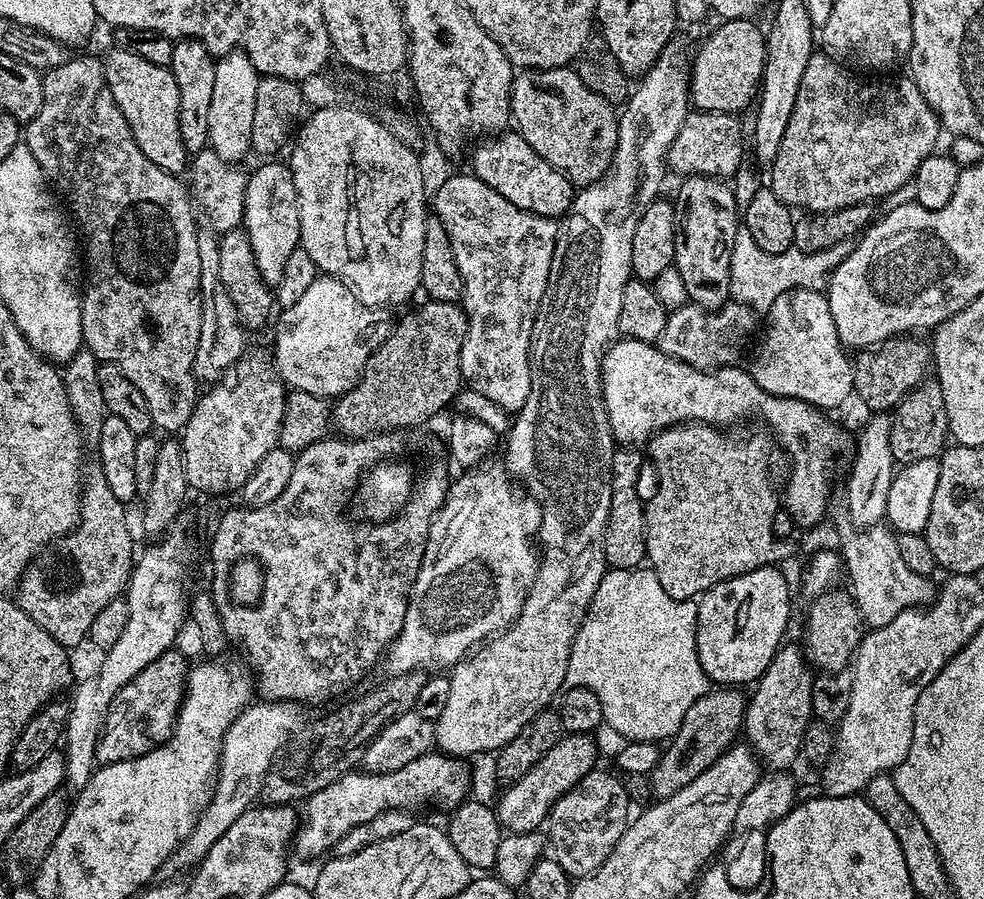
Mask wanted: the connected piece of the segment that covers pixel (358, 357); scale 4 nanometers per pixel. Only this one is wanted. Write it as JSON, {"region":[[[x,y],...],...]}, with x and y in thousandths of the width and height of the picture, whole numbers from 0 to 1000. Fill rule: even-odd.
{"region":[[[326,306],[284,352],[278,404],[285,419],[294,433],[330,443],[345,443],[365,425],[372,403],[396,368],[386,349],[367,338],[358,321],[339,307]]]}

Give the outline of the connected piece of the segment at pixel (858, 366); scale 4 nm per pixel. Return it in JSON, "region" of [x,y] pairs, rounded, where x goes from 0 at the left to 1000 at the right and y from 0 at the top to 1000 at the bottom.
{"region":[[[903,376],[896,383],[891,383],[875,390],[867,404],[867,425],[869,439],[890,461],[898,461],[910,455],[921,438],[928,436],[939,426],[948,408],[947,388],[935,376]]]}

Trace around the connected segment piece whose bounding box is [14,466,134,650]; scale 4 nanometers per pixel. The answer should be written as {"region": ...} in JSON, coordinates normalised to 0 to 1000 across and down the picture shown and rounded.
{"region":[[[93,518],[88,522],[87,533],[83,538],[83,555],[81,557],[81,581],[69,593],[68,596],[61,597],[56,602],[44,616],[37,620],[32,627],[28,628],[28,633],[24,636],[24,641],[20,644],[18,653],[14,659],[14,666],[19,672],[20,677],[27,683],[30,687],[35,687],[35,692],[39,696],[43,696],[43,701],[47,701],[47,705],[51,705],[61,715],[67,723],[79,719],[84,712],[90,711],[89,702],[95,695],[96,687],[112,670],[120,666],[124,663],[124,660],[129,655],[130,645],[134,642],[134,633],[136,631],[136,614],[134,618],[134,592],[130,588],[130,574],[126,571],[128,565],[127,557],[116,554],[116,548],[112,546],[112,541],[108,541],[108,532],[104,527],[104,523],[100,518]]]}

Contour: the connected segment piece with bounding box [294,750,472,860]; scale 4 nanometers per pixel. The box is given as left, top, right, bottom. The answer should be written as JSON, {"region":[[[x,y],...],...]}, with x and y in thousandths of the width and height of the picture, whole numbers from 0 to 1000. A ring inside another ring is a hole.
{"region":[[[446,834],[435,836],[429,843],[421,843],[421,848],[409,852],[409,857],[395,859],[371,859],[359,857],[352,859],[348,865],[335,870],[327,879],[314,885],[311,891],[313,900],[307,903],[307,915],[301,922],[299,948],[309,957],[317,957],[329,947],[340,944],[341,938],[360,919],[368,914],[376,914],[383,905],[394,899],[423,901],[426,894],[447,893],[452,901],[464,899],[477,889],[476,875],[480,872],[480,863],[471,844],[451,840]]]}

